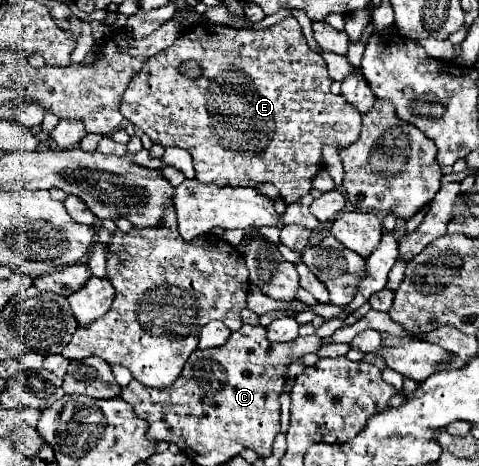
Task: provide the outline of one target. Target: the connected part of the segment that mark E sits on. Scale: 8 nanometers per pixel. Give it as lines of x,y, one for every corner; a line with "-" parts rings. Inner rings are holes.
288,16
284,20
280,20
278,24
270,26
270,28
264,28
264,30
234,30
234,28
228,28
228,26
214,26
214,24
198,24
192,32
186,32
182,34
170,48
162,50
160,54
148,58
148,62
144,62
140,74
132,80
130,88
124,92
122,96
122,104
120,104
120,112
122,116
132,122
134,126
138,126
154,144
162,144
164,148
168,146
178,146
178,148
184,148
186,152
190,152
192,156
192,162
194,162
194,170
196,170
196,180
202,182
202,184
216,184
216,186
260,186
264,182
270,182
274,184
284,202
286,204
292,204
296,202
300,196
304,196
306,192
312,190
312,178
316,176
316,172
322,168
322,148
326,144
342,150
346,146
350,146
352,142
356,142
356,138
360,136
360,126
362,126
362,120
360,120
360,112
348,104
342,96
334,96
330,92
330,84
332,80
328,78
328,72
326,72
326,62
322,60
322,56
314,56
312,50
308,48
304,36
302,36
302,30
300,30
300,24
-
184,60
198,60
204,68
204,74
196,80
190,80
190,78
184,78
180,72
178,72
178,66
184,62

